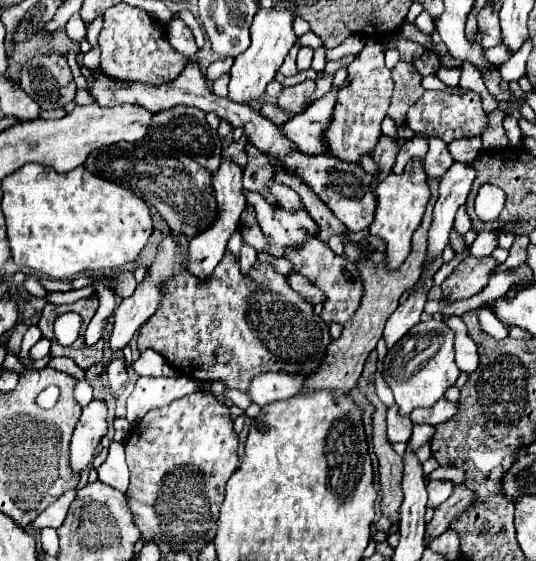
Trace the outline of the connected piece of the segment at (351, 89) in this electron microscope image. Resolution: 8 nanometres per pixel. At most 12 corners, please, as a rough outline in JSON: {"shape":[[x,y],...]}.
{"shape":[[383,46],[349,64],[325,130],[329,154],[371,154],[393,94]]}

